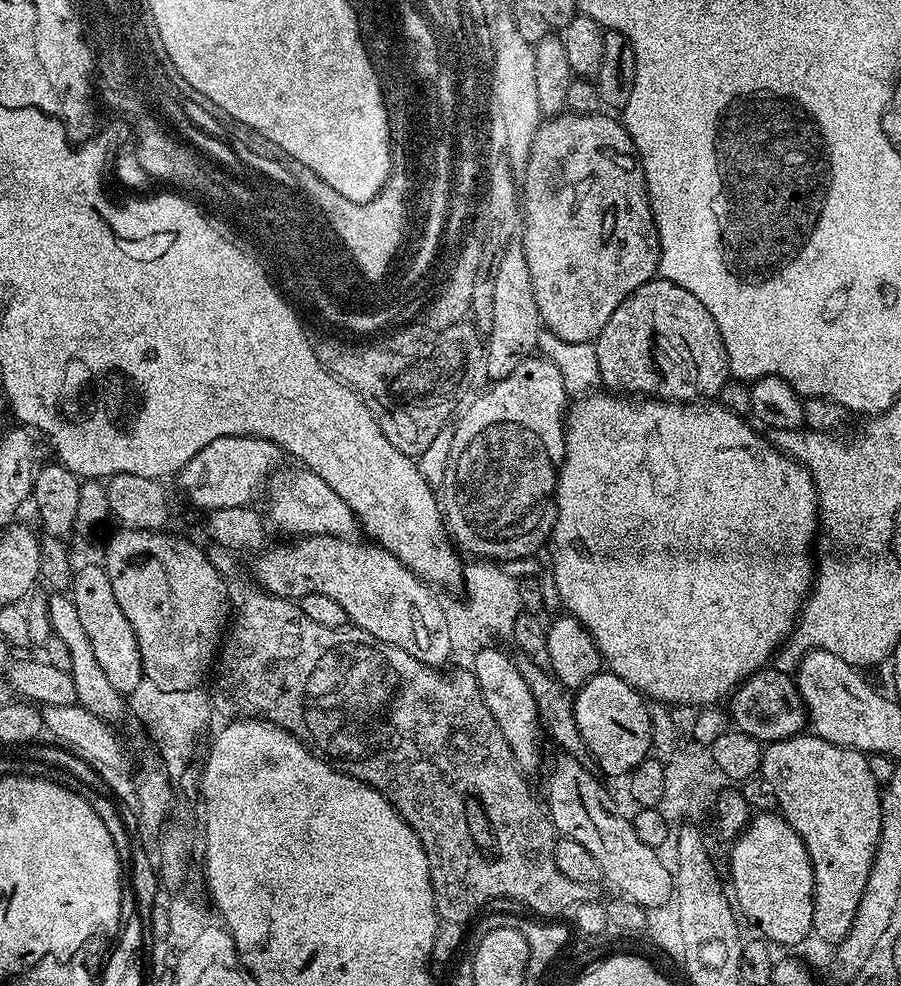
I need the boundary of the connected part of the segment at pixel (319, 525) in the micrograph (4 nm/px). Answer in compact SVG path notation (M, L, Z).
M307 470L299 471L281 471L279 473L281 476L277 475L271 481L267 489L267 492L269 491L268 512L266 511L271 527L281 528L284 532L293 532L291 535L296 538L306 536L355 537L358 532L358 521L356 515L350 510L350 506L346 506L346 502L342 502L342 498L338 498L338 494L334 494L334 490L330 490L330 486L326 486L322 478L318 478L318 474Z

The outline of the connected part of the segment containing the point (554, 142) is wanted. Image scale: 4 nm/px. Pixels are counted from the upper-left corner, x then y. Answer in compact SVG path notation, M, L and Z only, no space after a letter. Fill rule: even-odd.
M565 110L558 116L545 119L534 134L534 142L530 146L528 161L525 162L522 173L522 179L524 179L523 219L527 227L526 266L530 272L534 302L538 308L541 325L566 342L595 341L596 337L600 335L602 326L606 326L606 322L610 322L610 314L614 314L614 310L618 310L620 303L634 290L638 290L638 286L653 279L660 271L660 235L656 229L652 203L648 200L648 184L644 181L644 168L640 165L640 156L623 123L619 119L611 120L610 117L604 115Z

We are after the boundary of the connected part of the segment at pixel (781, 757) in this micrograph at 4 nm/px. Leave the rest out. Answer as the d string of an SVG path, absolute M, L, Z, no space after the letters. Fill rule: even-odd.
M801 734L785 740L771 741L763 749L759 775L773 786L779 811L789 826L800 835L812 860L812 873L816 879L812 923L815 939L825 940L830 946L836 946L846 938L851 923L854 922L879 844L882 788L870 772L868 756L858 749L843 748L824 741L815 734Z

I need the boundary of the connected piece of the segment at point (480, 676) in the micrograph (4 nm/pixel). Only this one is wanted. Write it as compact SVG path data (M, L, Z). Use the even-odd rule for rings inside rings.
M482 652L480 656L472 656L470 664L486 708L498 722L507 744L512 750L518 752L518 756L522 758L529 772L537 771L540 764L539 752L542 742L544 743L544 731L537 714L534 696L526 685L526 680L522 678L522 674L518 673L515 661L508 654Z

